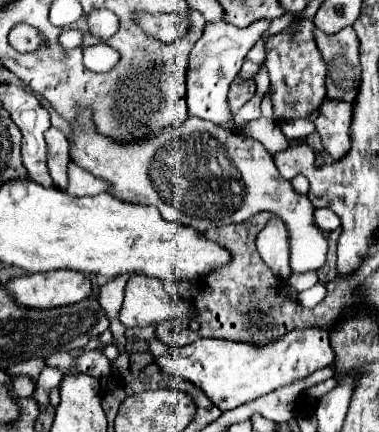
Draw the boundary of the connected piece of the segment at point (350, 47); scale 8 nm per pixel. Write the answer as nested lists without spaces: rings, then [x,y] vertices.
[[[346,27],[336,35],[326,35],[316,29],[314,37],[328,65],[328,75],[326,75],[328,99],[354,103],[360,85],[358,37],[354,29]]]

